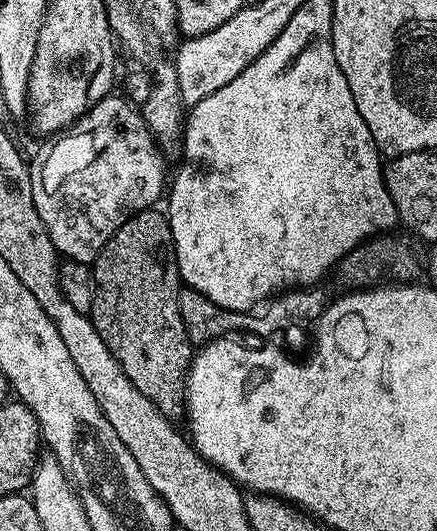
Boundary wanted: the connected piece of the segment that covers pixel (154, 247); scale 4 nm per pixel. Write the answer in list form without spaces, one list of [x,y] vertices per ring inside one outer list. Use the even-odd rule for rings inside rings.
[[[142,210],[130,217],[98,253],[97,260],[92,263],[94,298],[90,315],[100,338],[133,386],[152,400],[166,418],[178,420],[185,413],[186,376],[193,362],[194,346],[179,310],[182,281],[175,260],[170,222],[163,211],[160,213],[157,210]]]

